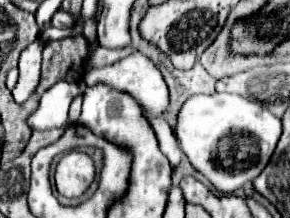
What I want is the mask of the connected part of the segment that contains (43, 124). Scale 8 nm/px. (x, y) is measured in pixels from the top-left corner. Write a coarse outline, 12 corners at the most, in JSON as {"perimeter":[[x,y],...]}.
{"perimeter":[[84,82],[48,88],[28,116],[32,130],[68,124],[68,106]]}

